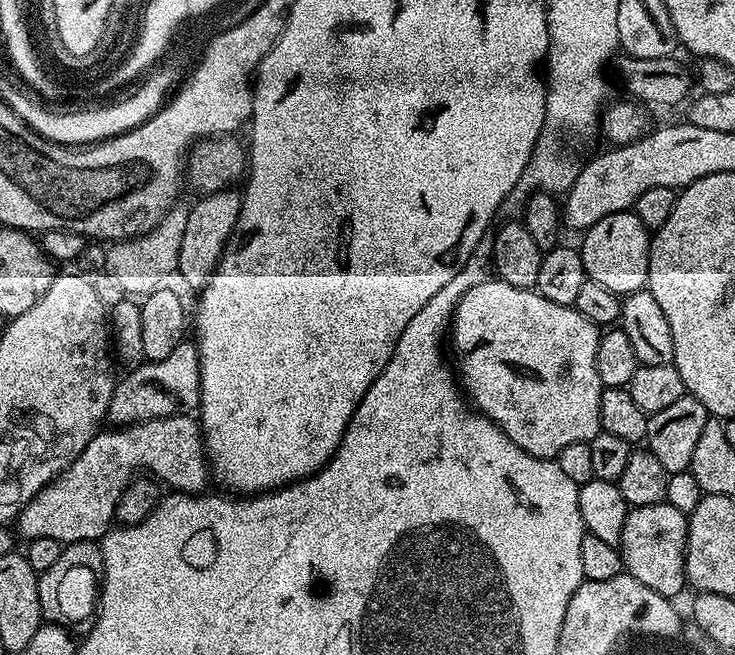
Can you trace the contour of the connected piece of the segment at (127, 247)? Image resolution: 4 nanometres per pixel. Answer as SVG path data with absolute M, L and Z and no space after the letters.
M176 206L171 209L147 236L134 236L130 240L115 241L106 251L104 263L107 275L122 286L129 297L143 298L149 296L155 288L161 287L168 275L177 271L178 254L182 250L182 230L186 230L188 208Z

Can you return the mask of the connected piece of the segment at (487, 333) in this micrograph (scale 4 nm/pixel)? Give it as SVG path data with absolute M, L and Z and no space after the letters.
M485 278L478 286L474 286L462 294L458 302L456 311L452 314L452 323L450 325L450 344L456 347L456 356L460 359L460 372L462 377L462 388L466 393L467 399L474 405L476 411L480 412L486 418L495 422L504 433L526 454L534 454L543 460L553 459L559 452L566 450L566 446L574 446L574 442L588 443L593 440L599 432L600 426L600 393L602 385L598 378L598 366L596 365L596 355L598 354L598 342L602 332L597 324L590 322L590 318L582 318L578 314L575 306L550 302L550 298L542 298L540 293L530 288L519 288L510 286L510 282L502 282L499 278Z

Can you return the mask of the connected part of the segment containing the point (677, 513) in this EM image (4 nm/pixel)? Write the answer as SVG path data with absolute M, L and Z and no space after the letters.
M667 502L654 506L638 506L631 509L622 526L622 538L618 545L620 559L624 562L624 572L638 578L642 586L650 586L658 594L676 598L680 591L685 591L684 555L688 545L688 516L682 510L674 510Z

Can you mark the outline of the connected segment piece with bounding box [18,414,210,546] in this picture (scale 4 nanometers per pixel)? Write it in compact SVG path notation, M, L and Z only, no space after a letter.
M191 415L167 416L142 424L101 430L86 450L61 476L51 480L18 517L19 535L25 541L54 538L60 545L91 540L99 542L113 527L118 500L126 486L140 473L151 474L180 494L200 494L210 484L210 465L200 425Z

